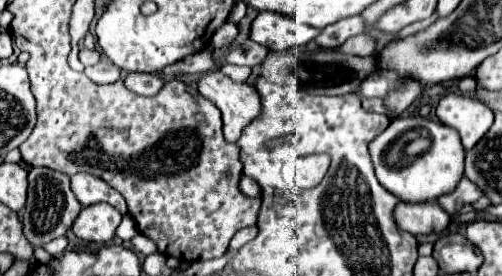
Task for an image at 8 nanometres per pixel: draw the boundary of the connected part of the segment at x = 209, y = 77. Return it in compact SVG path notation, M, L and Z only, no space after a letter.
M209 71L197 81L197 87L199 87L199 93L203 97L207 97L211 103L215 103L217 109L221 111L223 133L225 133L225 139L231 143L235 143L239 139L243 127L249 125L249 121L253 121L259 115L259 95L249 83L235 83L221 71Z

